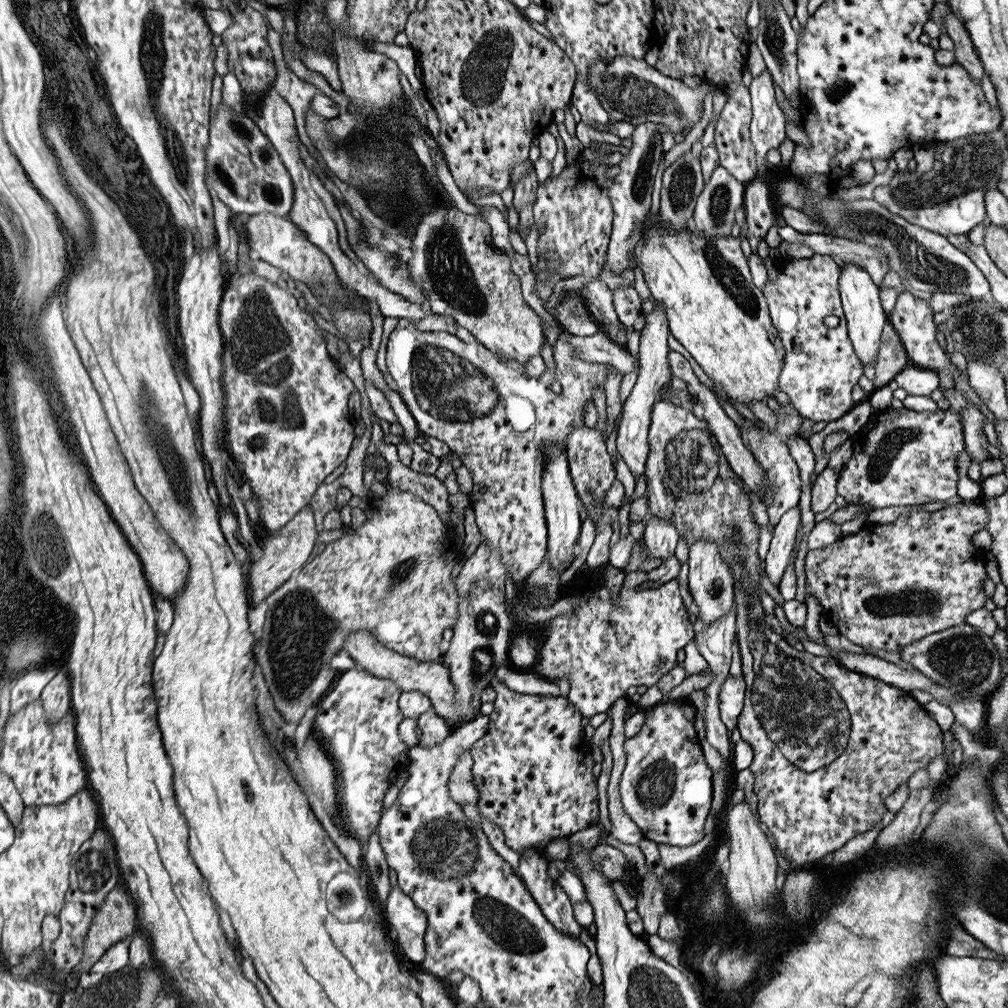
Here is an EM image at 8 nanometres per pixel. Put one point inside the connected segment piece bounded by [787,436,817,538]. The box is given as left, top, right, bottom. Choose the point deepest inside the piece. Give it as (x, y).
(800, 450)

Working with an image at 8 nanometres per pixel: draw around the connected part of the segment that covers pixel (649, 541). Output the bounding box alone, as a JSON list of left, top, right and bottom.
[641,516,681,562]

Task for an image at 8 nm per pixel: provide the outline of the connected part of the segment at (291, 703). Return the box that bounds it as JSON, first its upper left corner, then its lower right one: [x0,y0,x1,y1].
[253,488,463,726]

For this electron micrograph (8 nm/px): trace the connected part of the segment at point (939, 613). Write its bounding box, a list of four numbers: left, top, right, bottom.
[805,502,987,650]

